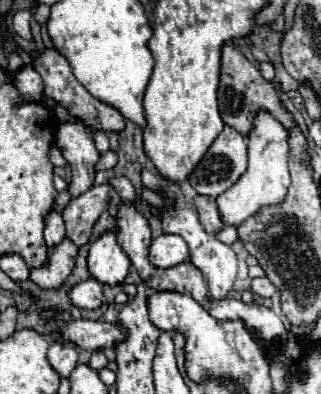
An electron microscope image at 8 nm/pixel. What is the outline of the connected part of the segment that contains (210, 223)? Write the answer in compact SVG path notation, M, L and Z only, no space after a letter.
M195 196L195 206L197 206L197 212L199 212L199 222L201 226L205 228L205 232L209 234L217 234L221 228L223 228L223 220L219 216L219 210L215 206L215 200L213 198L207 198L207 196Z

